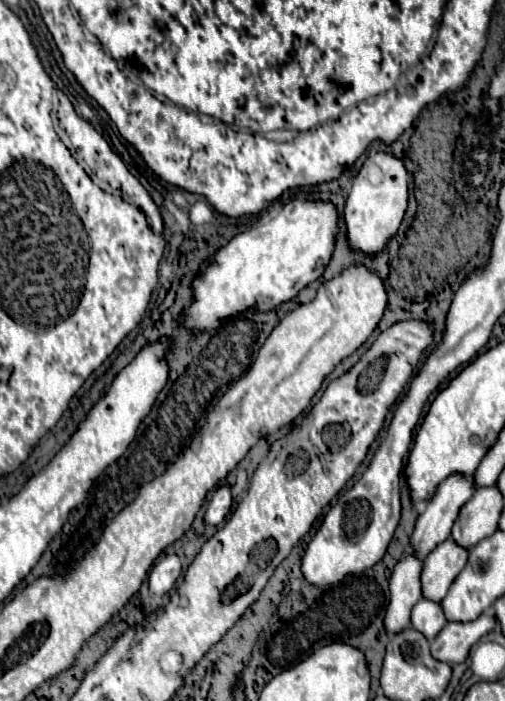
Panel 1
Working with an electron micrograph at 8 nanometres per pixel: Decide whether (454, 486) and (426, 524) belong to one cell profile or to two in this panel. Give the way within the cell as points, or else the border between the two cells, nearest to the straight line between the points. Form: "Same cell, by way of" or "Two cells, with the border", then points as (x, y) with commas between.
Same cell, by way of (440, 503)

